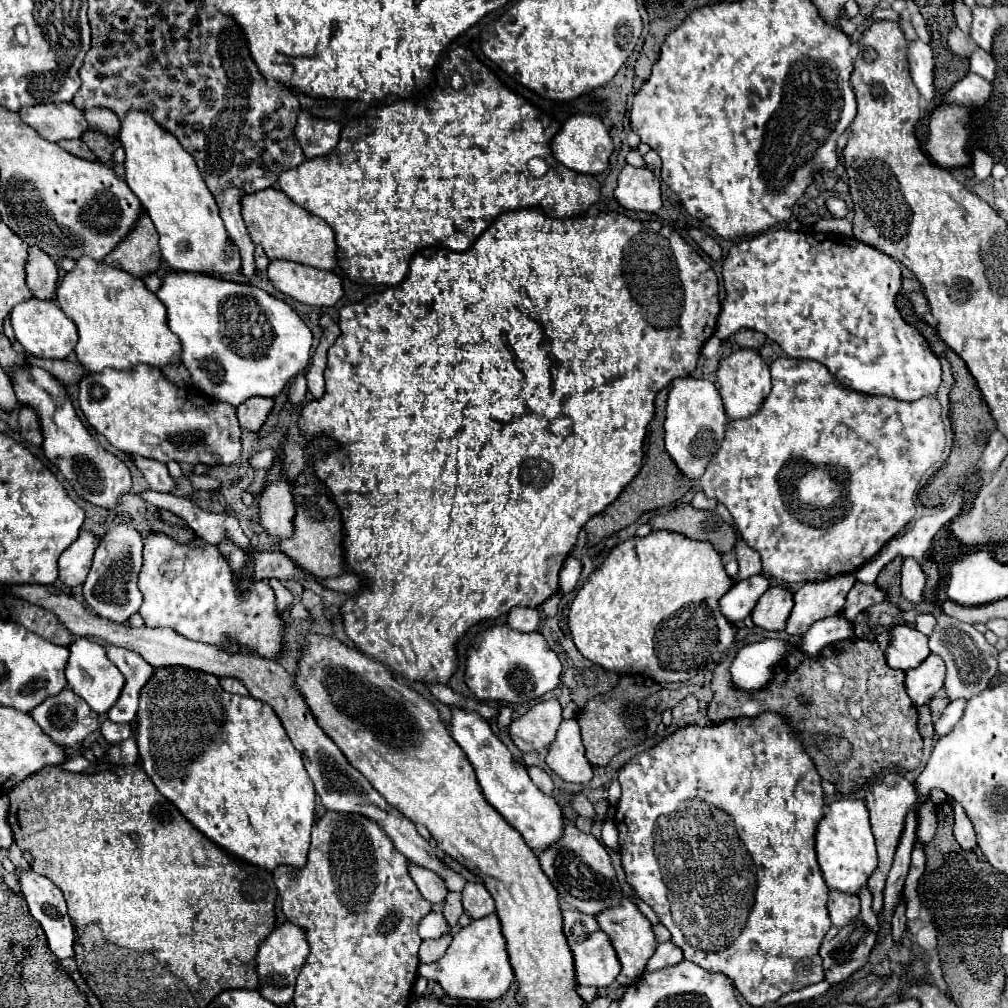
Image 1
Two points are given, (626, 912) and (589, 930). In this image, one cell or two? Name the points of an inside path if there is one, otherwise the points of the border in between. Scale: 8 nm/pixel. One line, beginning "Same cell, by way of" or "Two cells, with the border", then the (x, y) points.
Two cells, with the border (594, 916), (600, 928), (610, 938), (610, 942), (621, 964), (621, 970), (615, 984)

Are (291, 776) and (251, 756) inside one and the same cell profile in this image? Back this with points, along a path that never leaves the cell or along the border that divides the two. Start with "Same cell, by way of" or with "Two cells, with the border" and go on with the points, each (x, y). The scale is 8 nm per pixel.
Same cell, by way of (270, 768)

